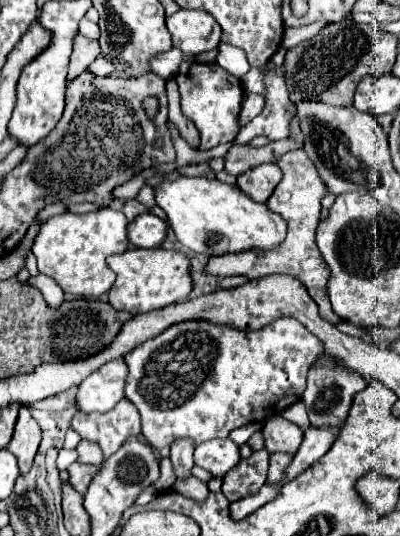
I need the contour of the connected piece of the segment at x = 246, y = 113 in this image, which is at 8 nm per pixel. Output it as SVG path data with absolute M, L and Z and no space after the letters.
M248 92L242 101L242 112L240 112L240 124L244 126L246 122L250 122L254 116L258 116L264 108L264 98L259 94Z

